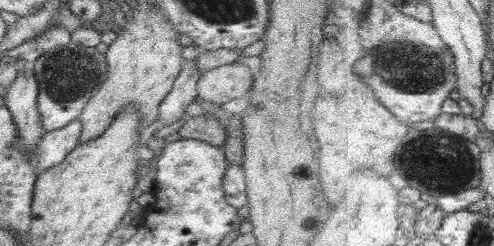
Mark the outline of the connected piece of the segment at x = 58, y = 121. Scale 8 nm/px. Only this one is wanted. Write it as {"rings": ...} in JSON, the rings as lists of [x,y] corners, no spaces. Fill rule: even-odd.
{"rings":[[[67,42],[44,51],[30,63],[37,84],[36,104],[44,133],[67,125],[78,119],[89,98],[106,79],[106,57],[95,47]]]}

